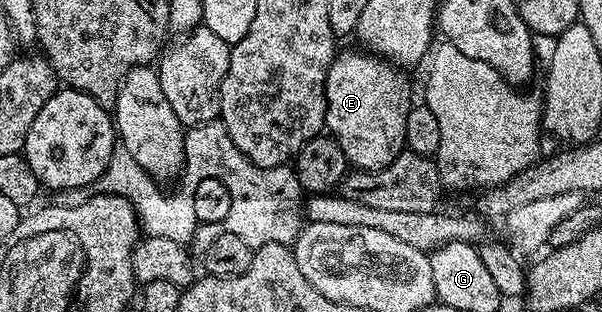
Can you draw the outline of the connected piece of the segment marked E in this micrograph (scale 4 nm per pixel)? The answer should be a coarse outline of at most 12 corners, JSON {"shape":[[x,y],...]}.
{"shape":[[340,51],[325,82],[326,131],[352,169],[405,151],[404,69]]}

